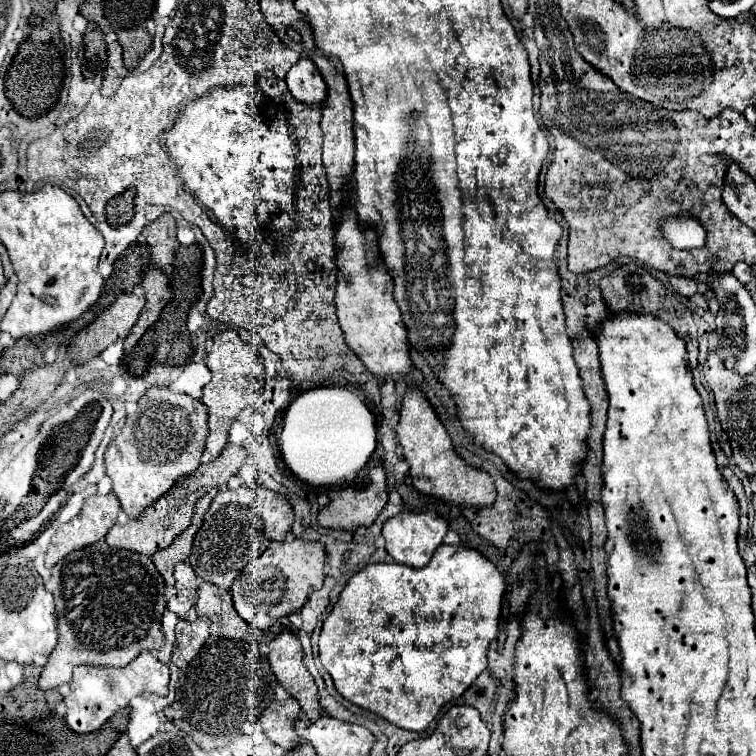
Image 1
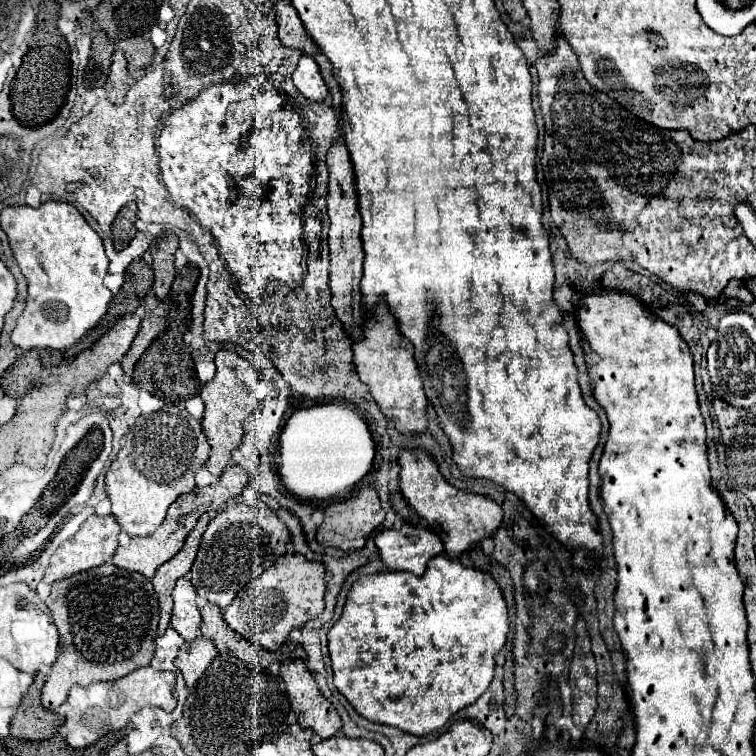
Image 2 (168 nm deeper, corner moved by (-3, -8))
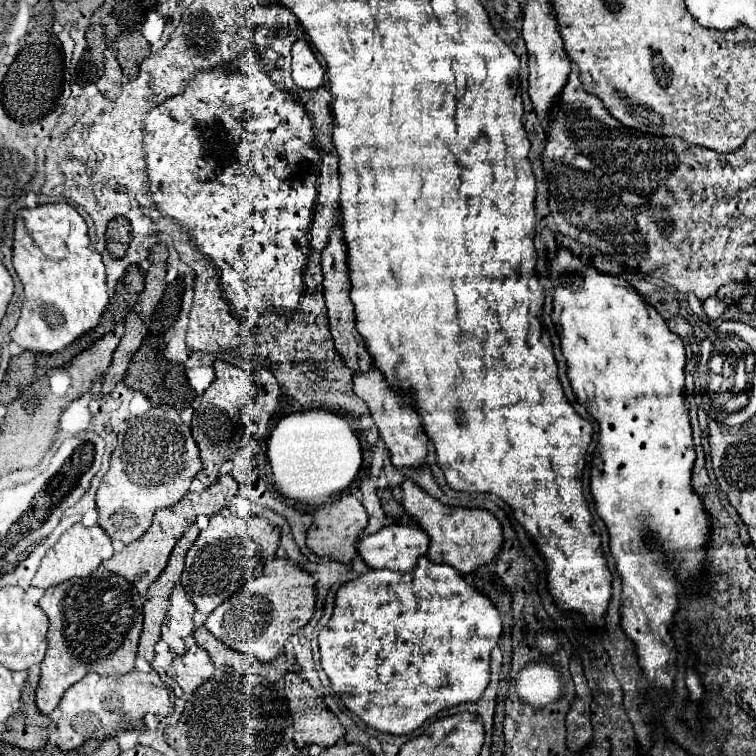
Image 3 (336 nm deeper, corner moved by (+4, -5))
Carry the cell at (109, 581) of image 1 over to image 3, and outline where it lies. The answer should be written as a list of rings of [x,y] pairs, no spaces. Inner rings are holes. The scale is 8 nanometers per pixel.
[[[95,571],[85,579],[73,577],[49,587],[39,601],[49,617],[49,647],[41,663],[37,687],[37,707],[49,715],[61,701],[63,693],[85,673],[119,675],[135,669],[139,635],[143,629],[143,599],[139,591],[121,575]]]

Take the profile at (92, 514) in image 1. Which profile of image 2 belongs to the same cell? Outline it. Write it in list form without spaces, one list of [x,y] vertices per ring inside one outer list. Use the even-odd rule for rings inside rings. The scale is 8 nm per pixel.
[[[90,516],[90,518],[80,526],[80,530],[74,534],[74,538],[68,540],[68,542],[64,542],[64,544],[56,550],[52,558],[50,558],[48,568],[46,568],[44,582],[53,584],[56,581],[68,578],[68,576],[74,576],[74,574],[78,574],[78,572],[86,572],[86,570],[90,570],[90,568],[98,568],[100,564],[108,562],[108,560],[114,556],[114,552],[116,552],[116,548],[118,548],[118,535],[121,526],[102,527],[102,518],[104,518],[104,516]]]

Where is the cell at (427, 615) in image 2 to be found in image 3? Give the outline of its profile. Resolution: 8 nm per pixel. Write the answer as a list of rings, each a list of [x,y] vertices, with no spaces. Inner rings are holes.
[[[387,525],[373,535],[365,535],[357,549],[371,571],[339,587],[335,613],[319,633],[321,667],[345,707],[377,731],[409,735],[443,709],[479,701],[489,685],[491,649],[501,637],[501,613],[493,601],[469,585],[451,565],[437,565],[421,557],[429,549],[429,537],[419,527]]]

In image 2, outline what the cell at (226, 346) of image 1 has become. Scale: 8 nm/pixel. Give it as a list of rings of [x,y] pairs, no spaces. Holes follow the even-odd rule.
[[[220,350],[216,354],[216,368],[218,370],[216,370],[214,380],[210,384],[202,386],[200,396],[206,404],[202,428],[204,428],[208,444],[212,446],[206,468],[214,476],[220,476],[232,458],[232,450],[238,448],[238,444],[242,440],[242,434],[244,434],[242,422],[258,406],[258,400],[254,398],[254,386],[258,384],[258,370],[248,360],[240,358],[238,354],[230,354],[230,350]]]

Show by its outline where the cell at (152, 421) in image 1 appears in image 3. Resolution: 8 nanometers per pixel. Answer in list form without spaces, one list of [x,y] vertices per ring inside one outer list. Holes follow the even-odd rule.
[[[147,409],[143,415],[127,419],[127,425],[119,429],[117,447],[111,453],[109,468],[97,489],[99,525],[111,539],[119,539],[123,543],[139,539],[151,527],[157,509],[175,505],[189,491],[191,479],[199,473],[199,469],[201,469],[199,447],[191,437],[189,425],[181,421],[175,409]]]

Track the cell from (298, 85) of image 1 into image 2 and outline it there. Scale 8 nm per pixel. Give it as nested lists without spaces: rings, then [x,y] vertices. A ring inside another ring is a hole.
[[[302,56],[296,70],[292,72],[292,80],[302,96],[308,100],[324,100],[328,96],[328,86],[320,76],[320,68],[312,56]]]

